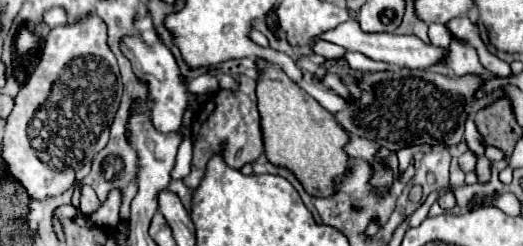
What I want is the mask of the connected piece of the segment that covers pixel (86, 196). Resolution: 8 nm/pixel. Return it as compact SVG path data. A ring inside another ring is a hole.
M89 185L81 187L81 197L79 197L79 207L85 215L91 215L91 211L95 211L95 207L99 207L99 199L95 195L95 191Z

